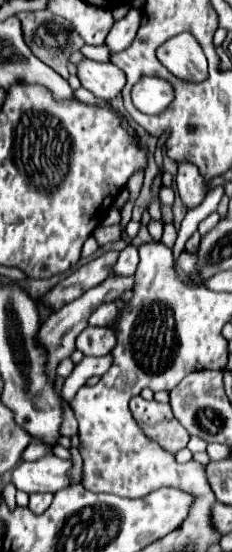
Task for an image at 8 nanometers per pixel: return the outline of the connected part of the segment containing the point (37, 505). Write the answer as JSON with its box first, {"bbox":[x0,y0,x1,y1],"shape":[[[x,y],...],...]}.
{"bbox":[28,493,52,515],"shape":[[[34,493],[34,495],[30,495],[30,503],[28,503],[28,509],[32,511],[32,513],[36,513],[36,515],[40,515],[40,513],[44,513],[48,507],[50,507],[50,503],[52,503],[52,493]]]}

